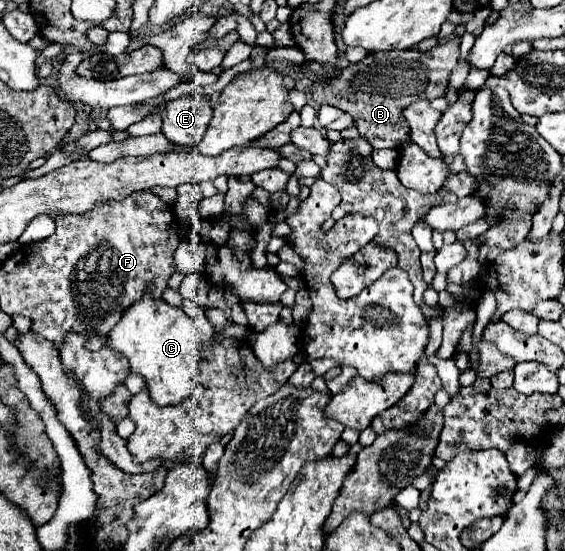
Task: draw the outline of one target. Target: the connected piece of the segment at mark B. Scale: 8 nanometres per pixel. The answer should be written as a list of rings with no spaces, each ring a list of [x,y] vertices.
[[[454,37],[430,51],[408,49],[406,53],[372,53],[364,61],[336,71],[330,79],[316,81],[312,99],[318,105],[332,105],[354,117],[360,135],[374,149],[394,149],[408,139],[402,109],[420,99],[444,95],[444,79],[460,59],[460,39]]]

